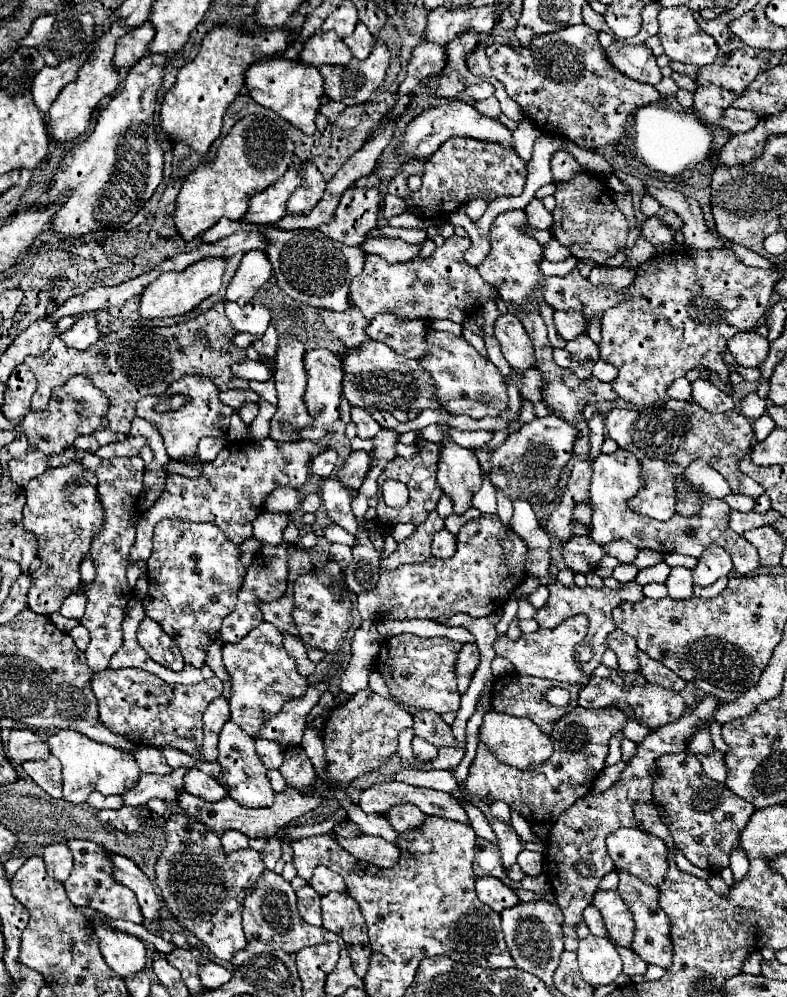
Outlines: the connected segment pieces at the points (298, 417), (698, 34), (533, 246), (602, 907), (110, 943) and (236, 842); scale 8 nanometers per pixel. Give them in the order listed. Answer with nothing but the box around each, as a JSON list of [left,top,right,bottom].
[[270,334,312,442],[658,6,716,66],[478,210,544,306],[594,890,634,948],[90,918,146,978],[220,830,248,852]]

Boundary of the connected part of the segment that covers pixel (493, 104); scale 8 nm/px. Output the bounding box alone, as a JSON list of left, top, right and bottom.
[474,96,502,118]

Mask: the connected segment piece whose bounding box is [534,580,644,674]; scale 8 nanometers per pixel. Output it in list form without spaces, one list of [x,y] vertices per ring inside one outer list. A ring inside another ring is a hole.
[[[554,580],[548,584],[548,590],[550,590],[550,598],[548,598],[546,606],[542,606],[534,616],[534,620],[538,622],[540,628],[556,628],[556,624],[560,624],[566,618],[576,614],[586,614],[590,620],[590,632],[588,632],[585,641],[586,644],[590,644],[594,648],[594,656],[590,662],[584,664],[580,663],[578,656],[575,657],[578,666],[582,666],[586,674],[592,674],[592,670],[600,664],[602,654],[608,648],[606,636],[616,630],[614,622],[612,622],[612,610],[616,606],[620,606],[622,602],[640,602],[644,598],[642,586],[636,582],[626,582],[626,584],[622,584],[622,588],[606,588],[606,586],[602,586],[602,588],[590,588],[590,586],[578,588],[578,586],[564,586],[560,580]]]

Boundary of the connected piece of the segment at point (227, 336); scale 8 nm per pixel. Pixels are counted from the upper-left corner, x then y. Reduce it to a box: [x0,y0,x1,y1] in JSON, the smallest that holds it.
[24,302,250,434]

